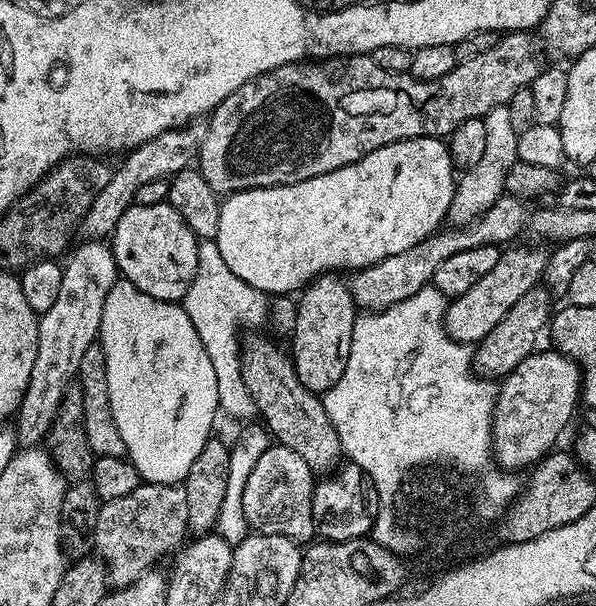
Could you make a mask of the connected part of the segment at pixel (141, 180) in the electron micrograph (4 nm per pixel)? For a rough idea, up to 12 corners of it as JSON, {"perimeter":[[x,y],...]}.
{"perimeter":[[200,125],[168,130],[128,151],[128,165],[81,221],[87,240],[108,237],[143,184],[194,161]]}

